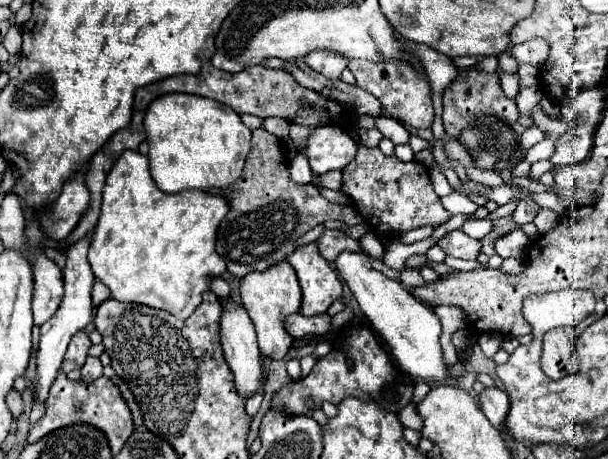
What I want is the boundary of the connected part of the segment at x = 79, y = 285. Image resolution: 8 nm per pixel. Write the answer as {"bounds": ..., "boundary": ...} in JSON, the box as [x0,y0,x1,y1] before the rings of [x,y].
{"bounds":[32,234,94,402],"boundary":[[[92,234],[78,240],[78,244],[74,244],[68,250],[66,270],[64,270],[64,298],[62,298],[62,304],[60,304],[58,312],[46,324],[40,326],[40,342],[38,342],[38,352],[36,352],[36,380],[32,384],[32,400],[36,400],[36,402],[46,402],[48,390],[50,390],[52,382],[56,380],[56,376],[60,374],[60,366],[62,366],[64,352],[66,352],[66,346],[68,346],[70,338],[76,332],[84,330],[94,318],[94,312],[92,312],[94,306],[92,306],[92,296],[90,296],[94,276],[92,276],[88,260],[86,260],[90,238],[92,238]]]}

